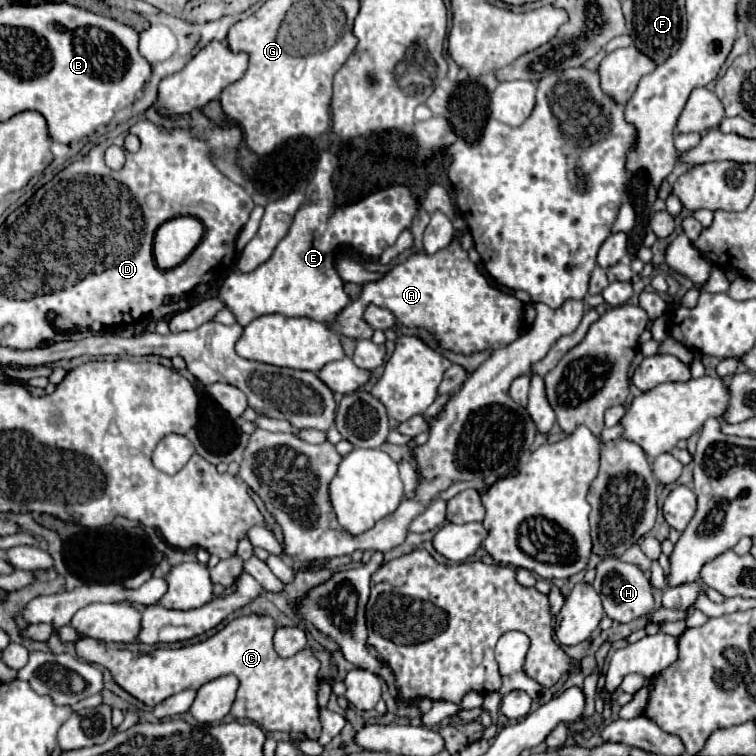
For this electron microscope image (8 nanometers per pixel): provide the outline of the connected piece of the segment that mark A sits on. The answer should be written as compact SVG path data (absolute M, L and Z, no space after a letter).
M456 240L450 244L450 248L444 248L434 256L412 254L404 264L394 266L380 280L362 284L360 296L348 302L348 306L336 314L328 328L352 340L370 339L374 330L362 320L364 310L370 304L388 308L404 326L428 328L432 334L436 334L444 348L462 354L490 350L514 342L520 336L518 320L524 308L514 294L496 290L476 268L476 264L468 260L468 254Z

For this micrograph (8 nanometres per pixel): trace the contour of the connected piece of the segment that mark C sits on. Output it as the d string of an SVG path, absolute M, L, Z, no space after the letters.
M252 614L228 622L218 634L208 640L184 648L156 648L152 654L134 654L130 650L108 648L88 636L74 642L74 648L82 660L104 666L122 690L150 708L160 704L164 698L178 694L180 690L196 690L208 680L224 674L234 674L240 682L236 690L238 698L230 710L234 718L250 718L268 732L296 732L316 740L320 736L316 702L320 662L310 648L304 648L290 658L280 658L272 644L274 628L276 626L270 616Z

